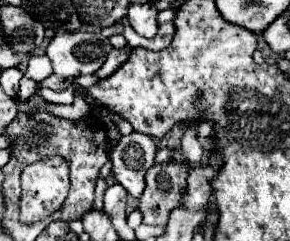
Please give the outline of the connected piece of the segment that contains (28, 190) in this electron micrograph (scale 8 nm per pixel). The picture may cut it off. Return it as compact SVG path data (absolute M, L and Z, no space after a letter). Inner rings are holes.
M44 158L24 168L20 196L20 220L36 222L48 218L68 196L68 166L62 158Z

